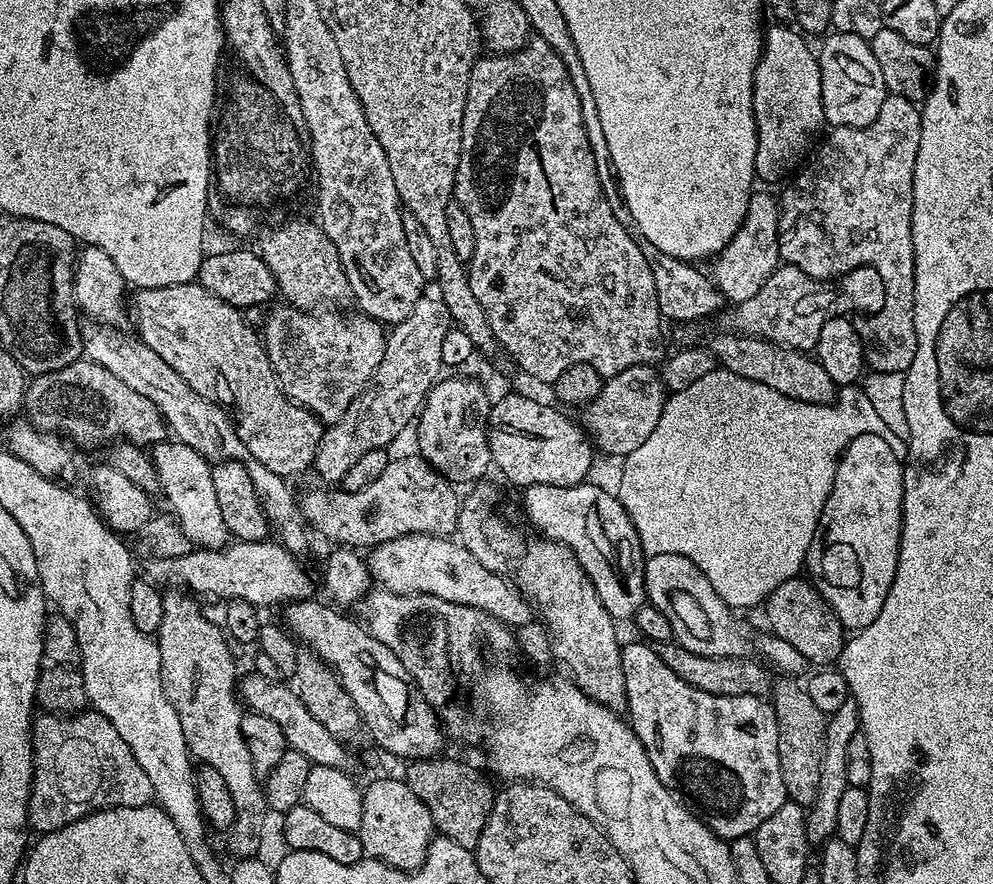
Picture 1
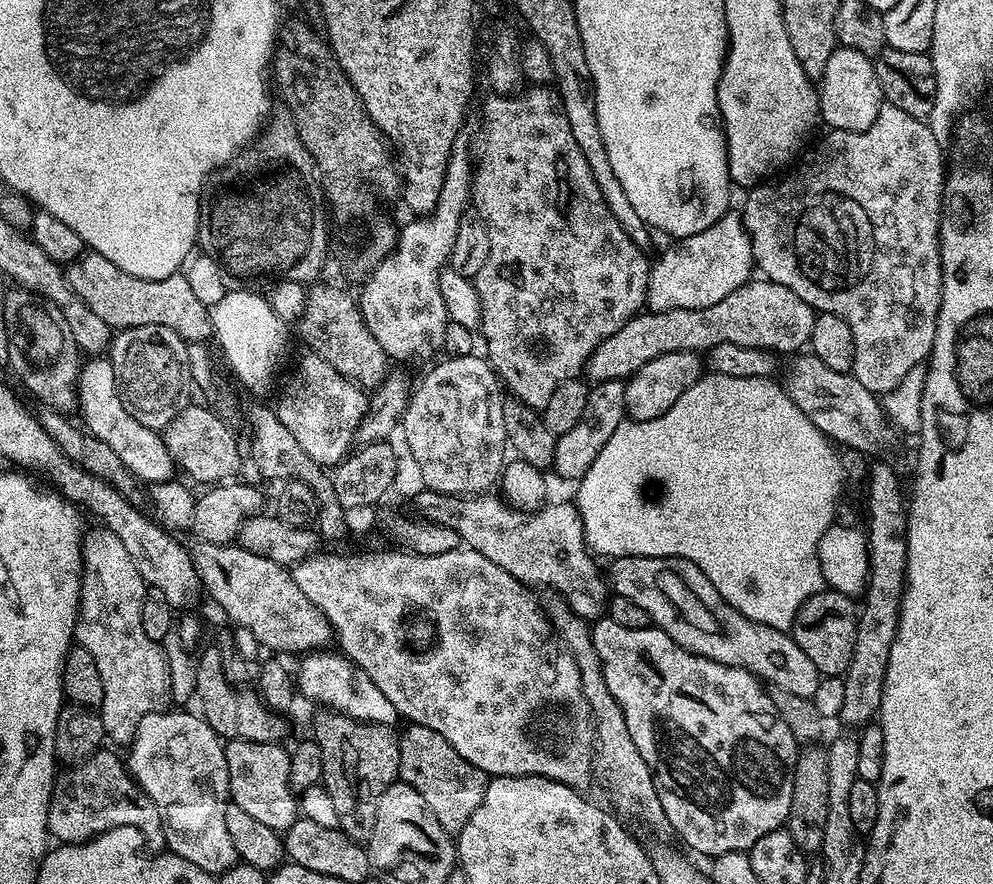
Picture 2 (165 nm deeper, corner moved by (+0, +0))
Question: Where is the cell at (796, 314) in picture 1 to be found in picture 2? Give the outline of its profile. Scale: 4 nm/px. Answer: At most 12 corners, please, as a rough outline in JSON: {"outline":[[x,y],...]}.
{"outline":[[753,278],[711,306],[637,313],[586,365],[626,380],[723,342],[796,354],[817,313]]}

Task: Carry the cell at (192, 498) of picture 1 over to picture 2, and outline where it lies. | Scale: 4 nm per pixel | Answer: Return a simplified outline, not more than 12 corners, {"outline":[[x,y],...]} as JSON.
{"outline":[[111,359],[81,367],[83,427],[138,481],[173,479],[159,431],[122,406]]}

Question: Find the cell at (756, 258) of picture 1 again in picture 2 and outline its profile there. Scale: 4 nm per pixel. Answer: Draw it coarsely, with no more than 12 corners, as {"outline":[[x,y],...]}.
{"outline":[[739,211],[651,265],[647,307],[698,310],[753,279]]}

